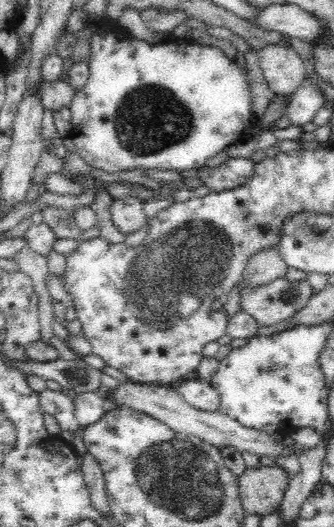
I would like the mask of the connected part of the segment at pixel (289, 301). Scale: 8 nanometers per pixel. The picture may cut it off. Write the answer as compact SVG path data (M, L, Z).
M284 278L250 289L241 282L240 309L252 315L259 326L277 325L303 309L314 294L309 281L290 283Z

